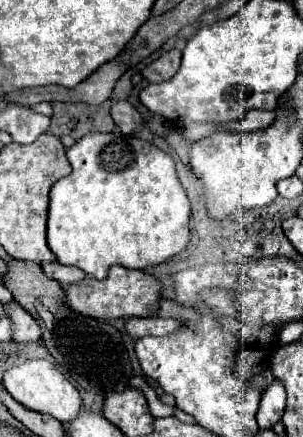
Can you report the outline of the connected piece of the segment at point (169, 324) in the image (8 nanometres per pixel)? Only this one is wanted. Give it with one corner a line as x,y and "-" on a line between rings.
131,317
125,319
125,331
129,337
139,339
143,335
167,335
179,327
175,319
161,319
161,317

